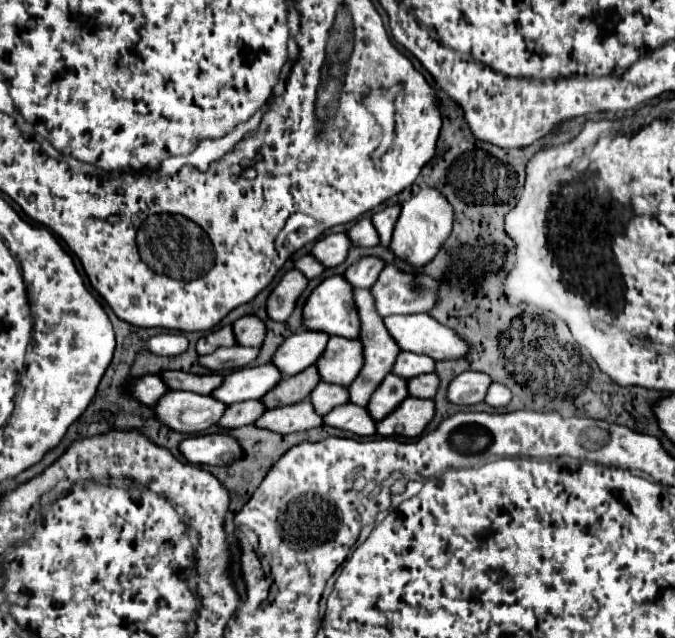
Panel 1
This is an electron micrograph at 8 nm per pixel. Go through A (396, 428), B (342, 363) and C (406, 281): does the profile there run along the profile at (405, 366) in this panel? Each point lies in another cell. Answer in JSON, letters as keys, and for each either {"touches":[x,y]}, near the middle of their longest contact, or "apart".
{"A":"apart","B":"apart","C":"apart"}

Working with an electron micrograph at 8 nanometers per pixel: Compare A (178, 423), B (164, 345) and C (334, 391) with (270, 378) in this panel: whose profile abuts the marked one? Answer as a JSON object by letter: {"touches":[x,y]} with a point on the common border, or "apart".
{"A":{"touches":[219,400]},"B":"apart","C":"apart"}

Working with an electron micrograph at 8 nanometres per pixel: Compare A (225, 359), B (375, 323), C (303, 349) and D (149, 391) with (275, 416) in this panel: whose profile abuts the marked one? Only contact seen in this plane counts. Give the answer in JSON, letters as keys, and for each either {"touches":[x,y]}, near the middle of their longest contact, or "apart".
{"A":"apart","B":"apart","C":"apart","D":"apart"}

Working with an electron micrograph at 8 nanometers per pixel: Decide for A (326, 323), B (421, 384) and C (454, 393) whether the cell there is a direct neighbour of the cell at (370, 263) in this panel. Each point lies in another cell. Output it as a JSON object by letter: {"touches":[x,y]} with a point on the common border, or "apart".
{"A":{"touches":[349,281]},"B":"apart","C":"apart"}

